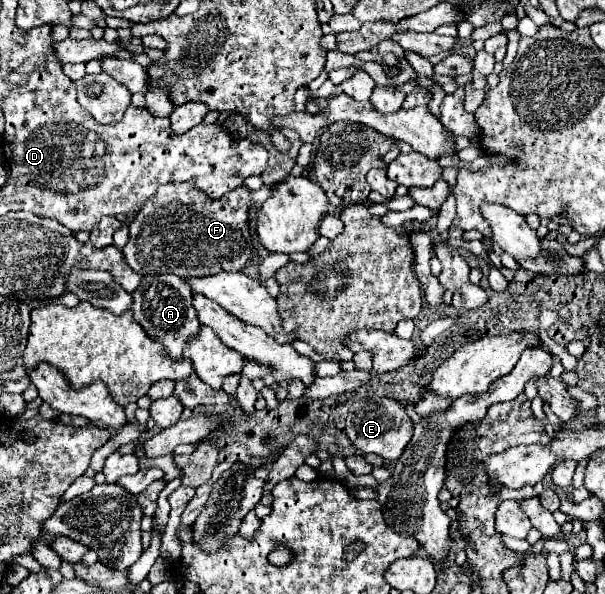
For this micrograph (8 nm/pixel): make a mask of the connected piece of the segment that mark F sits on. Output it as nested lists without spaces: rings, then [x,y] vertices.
[[[171,183],[159,187],[159,191],[143,205],[143,209],[129,223],[129,243],[123,249],[125,261],[139,275],[173,273],[179,277],[205,277],[221,271],[243,271],[253,255],[253,241],[249,233],[249,209],[253,205],[251,191],[241,185],[227,193],[227,203],[203,195],[191,183]]]

